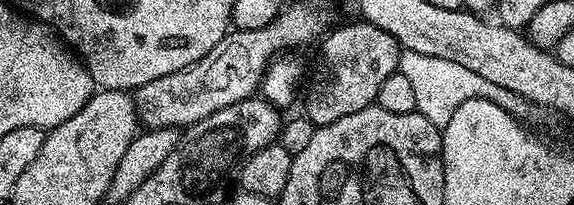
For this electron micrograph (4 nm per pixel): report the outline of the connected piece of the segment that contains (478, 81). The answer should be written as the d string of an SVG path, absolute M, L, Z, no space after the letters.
M404 49L400 53L397 70L403 73L412 85L413 94L416 95L416 111L440 129L443 129L449 119L453 118L454 111L461 106L462 102L489 100L502 107L503 96L513 95L511 90L487 81L481 74L476 74L473 70L458 65L457 62L432 58L429 55L419 54L417 51Z

